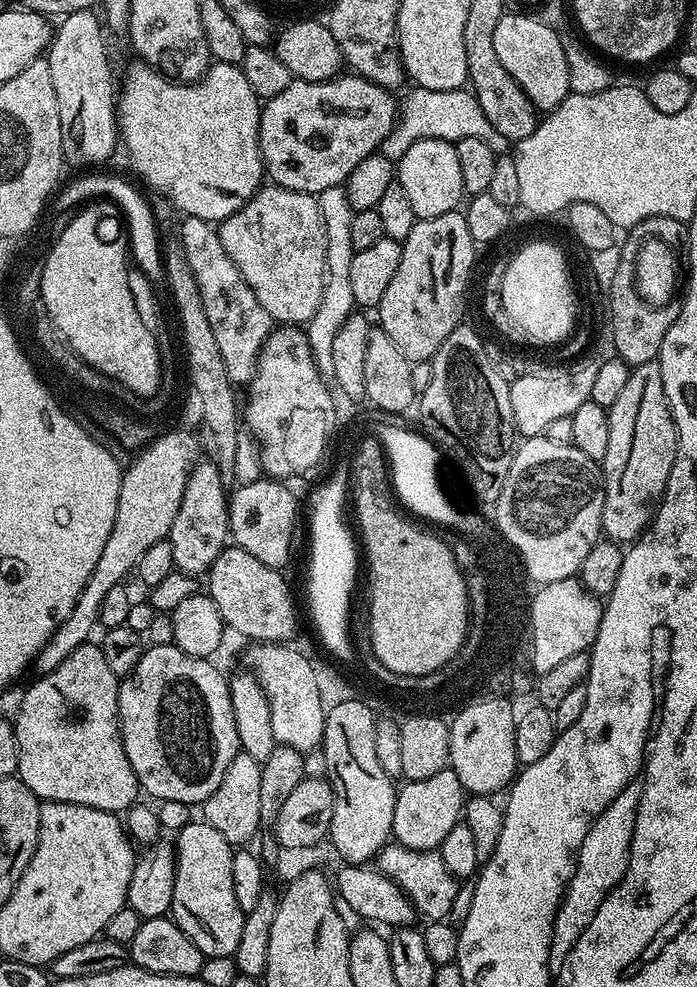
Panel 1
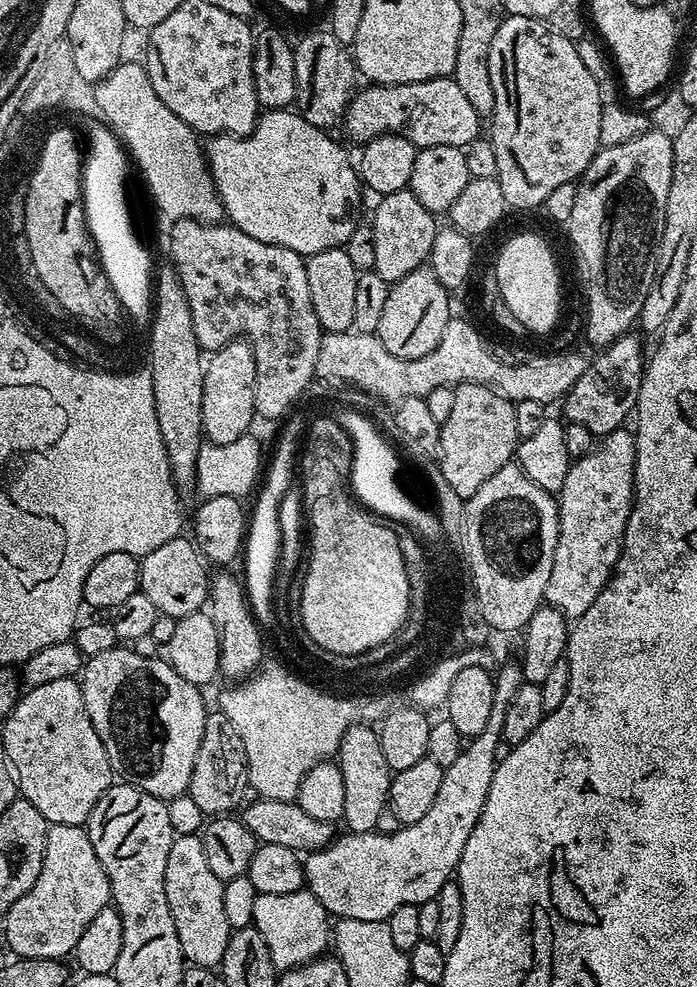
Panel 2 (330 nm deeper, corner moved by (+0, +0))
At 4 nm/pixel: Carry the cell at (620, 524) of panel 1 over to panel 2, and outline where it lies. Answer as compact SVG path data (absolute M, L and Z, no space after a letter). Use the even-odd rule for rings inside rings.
M628 426L615 428L607 433L604 440L592 451L583 453L580 460L569 467L562 478L564 489L558 492L558 506L562 511L560 525L560 549L556 551L556 561L552 571L551 587L557 588L572 604L587 606L598 598L598 594L612 579L616 563L620 561L620 551L624 549L624 535L628 521L632 518L632 506L636 498L637 433Z

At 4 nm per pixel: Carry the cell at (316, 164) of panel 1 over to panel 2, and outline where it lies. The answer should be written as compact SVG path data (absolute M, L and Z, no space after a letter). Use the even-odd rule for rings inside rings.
M454 78L419 80L409 84L372 82L367 86L369 88L364 88L361 92L359 89L348 101L342 121L342 128L359 142L403 130L417 149L422 149L439 144L467 146L481 135L481 113L476 111L476 107Z

